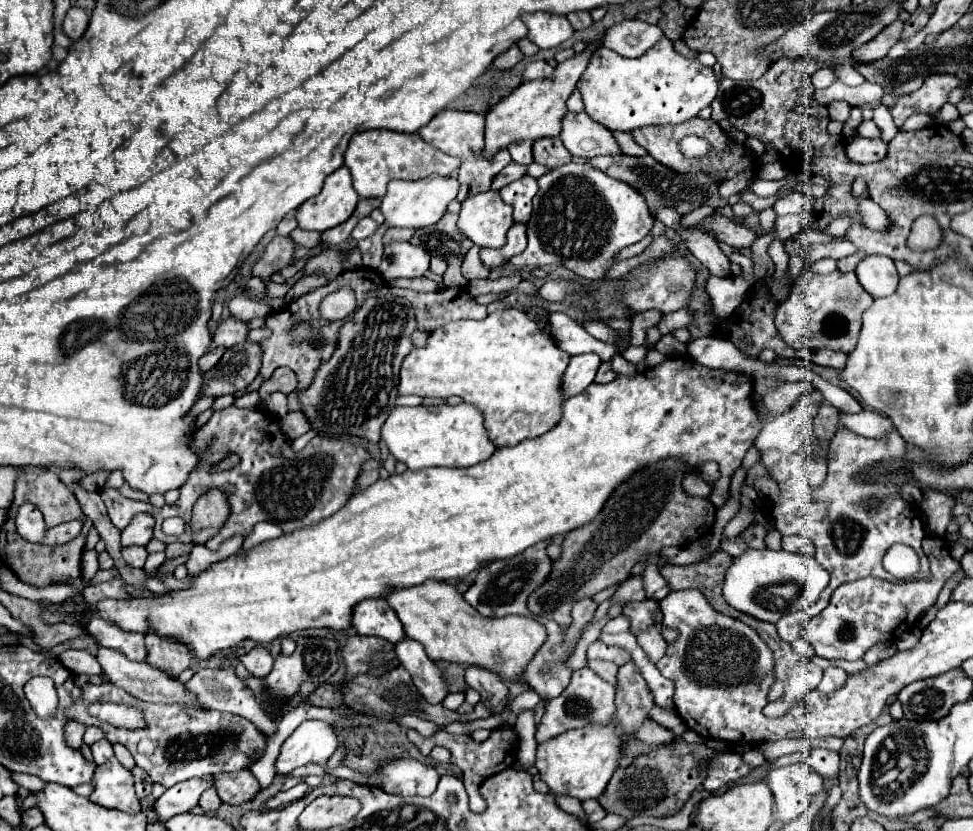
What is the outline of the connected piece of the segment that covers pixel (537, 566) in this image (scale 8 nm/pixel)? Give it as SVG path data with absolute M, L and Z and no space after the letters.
M551 537L535 543L525 553L515 555L513 559L499 559L497 563L489 563L489 567L481 567L475 583L465 593L465 599L483 615L483 617L505 617L505 615L529 615L527 599L539 587L545 577L551 575L553 559L547 555L547 547L551 543Z

